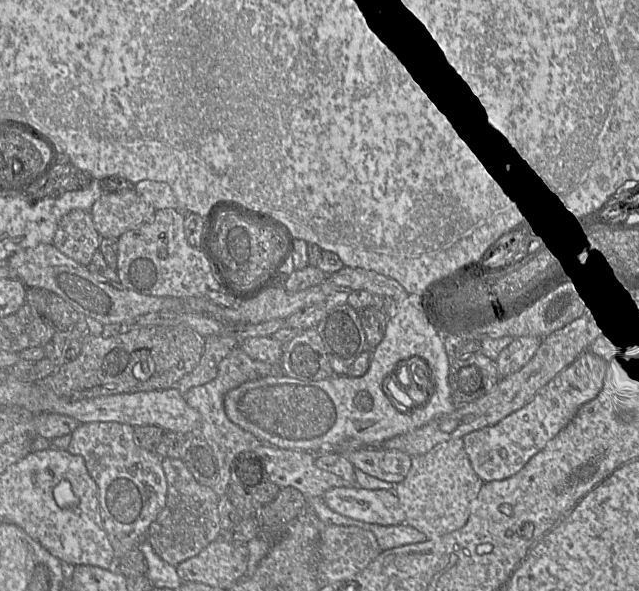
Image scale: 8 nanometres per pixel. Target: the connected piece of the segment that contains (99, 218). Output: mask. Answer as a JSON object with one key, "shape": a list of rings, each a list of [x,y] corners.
{"shape":[[[130,185],[129,189],[102,192],[100,198],[94,203],[91,214],[94,226],[102,238],[118,239],[124,233],[150,221],[156,211],[136,193],[134,185]]]}

